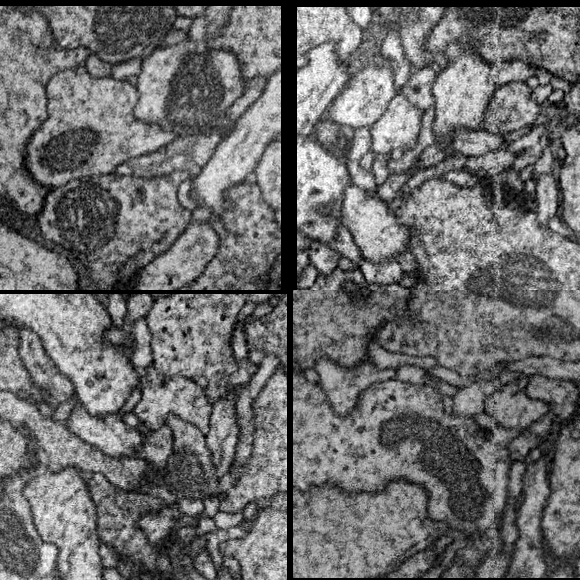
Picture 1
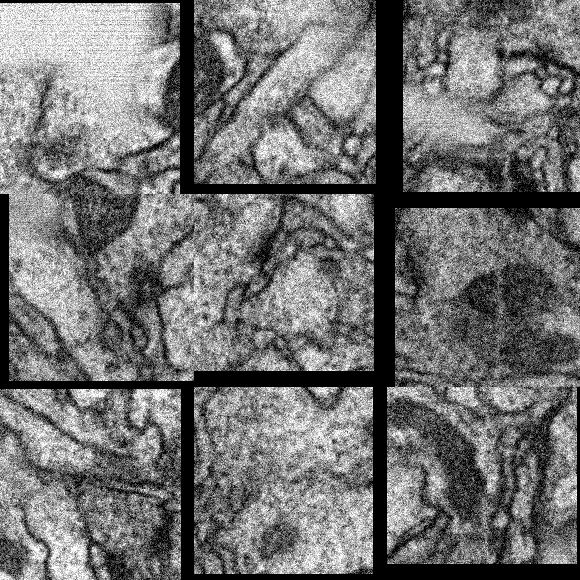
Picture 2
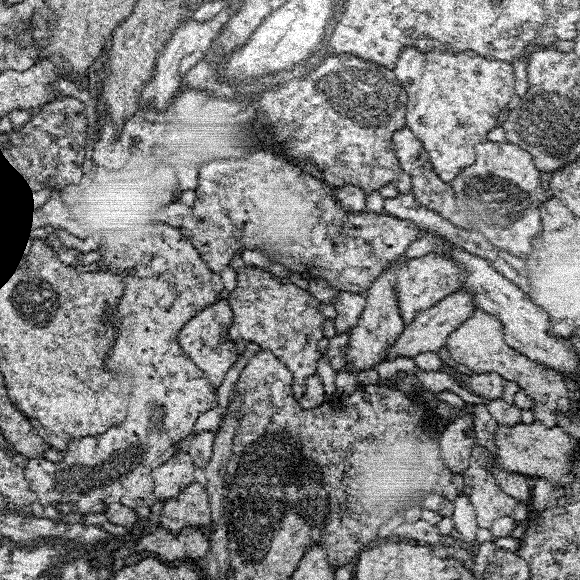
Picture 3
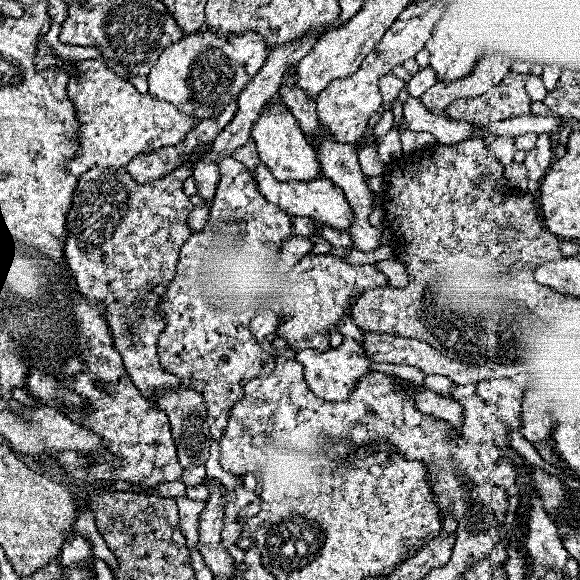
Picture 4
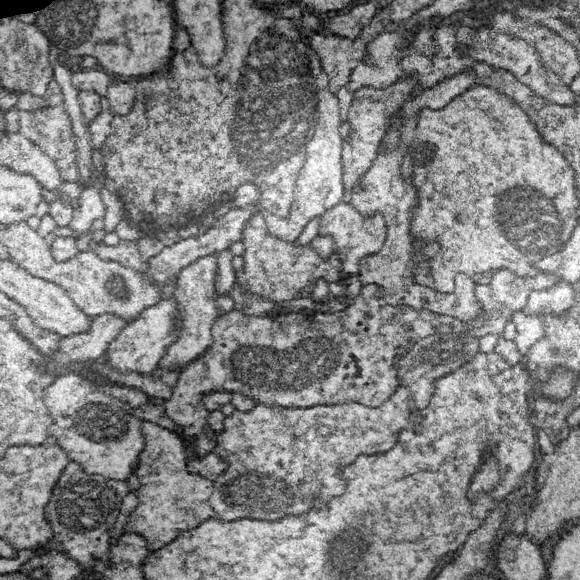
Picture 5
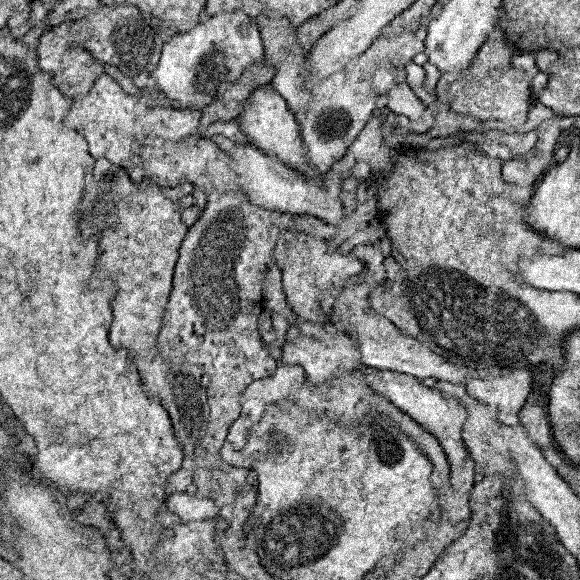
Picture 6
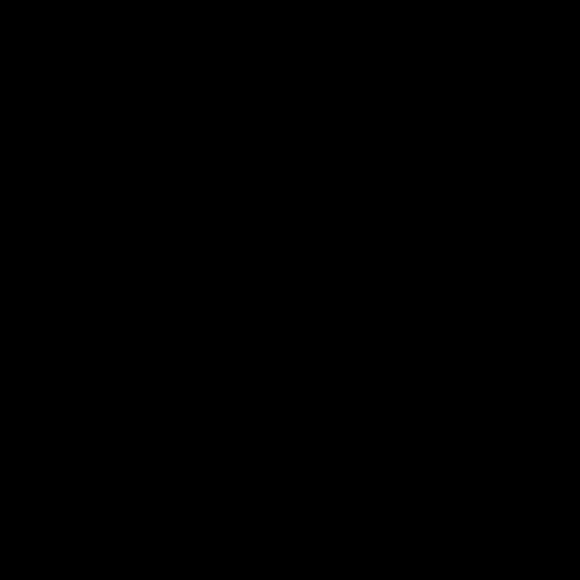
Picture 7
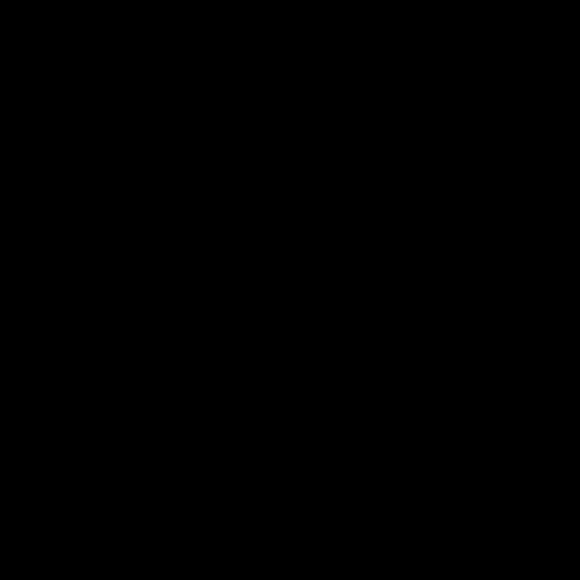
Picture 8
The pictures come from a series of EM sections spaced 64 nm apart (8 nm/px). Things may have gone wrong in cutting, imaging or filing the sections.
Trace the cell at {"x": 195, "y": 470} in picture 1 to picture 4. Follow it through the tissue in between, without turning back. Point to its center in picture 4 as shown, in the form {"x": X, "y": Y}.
{"x": 185, "y": 409}

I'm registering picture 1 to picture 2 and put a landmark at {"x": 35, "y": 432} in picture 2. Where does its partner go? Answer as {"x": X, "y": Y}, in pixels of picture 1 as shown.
{"x": 44, "y": 433}

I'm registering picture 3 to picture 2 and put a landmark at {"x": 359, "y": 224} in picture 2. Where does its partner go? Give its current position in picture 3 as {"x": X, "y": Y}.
{"x": 343, "y": 370}

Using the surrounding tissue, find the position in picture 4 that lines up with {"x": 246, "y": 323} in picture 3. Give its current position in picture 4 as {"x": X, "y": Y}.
{"x": 321, "y": 335}

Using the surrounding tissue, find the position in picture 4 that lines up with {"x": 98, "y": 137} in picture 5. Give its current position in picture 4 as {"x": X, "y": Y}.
{"x": 487, "y": 143}

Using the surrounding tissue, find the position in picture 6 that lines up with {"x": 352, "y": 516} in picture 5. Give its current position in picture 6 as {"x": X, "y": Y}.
{"x": 56, "y": 293}

